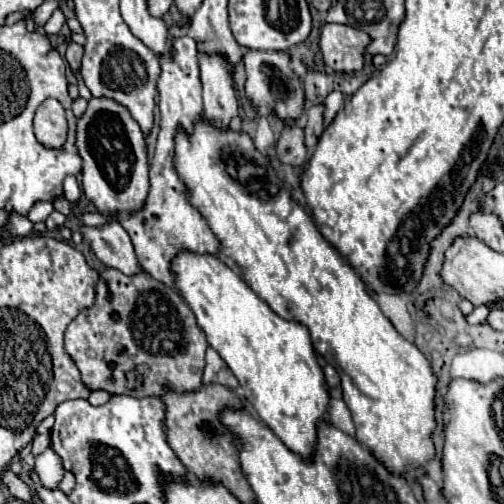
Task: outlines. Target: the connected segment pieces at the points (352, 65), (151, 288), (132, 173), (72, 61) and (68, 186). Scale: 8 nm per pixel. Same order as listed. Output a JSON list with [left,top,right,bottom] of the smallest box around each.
[[320,24,370,72],[64,268,208,396],[76,98,148,222],[66,42,84,72],[63,176,82,204]]

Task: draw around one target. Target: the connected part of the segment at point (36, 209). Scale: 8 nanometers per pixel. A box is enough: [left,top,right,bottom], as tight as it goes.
[28,201,54,223]

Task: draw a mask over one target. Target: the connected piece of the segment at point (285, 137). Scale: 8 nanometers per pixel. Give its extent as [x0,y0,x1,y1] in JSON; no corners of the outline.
[276,126,308,166]

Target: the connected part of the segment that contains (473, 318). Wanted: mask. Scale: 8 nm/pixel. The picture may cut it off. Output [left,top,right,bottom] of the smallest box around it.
[466,306,490,324]

